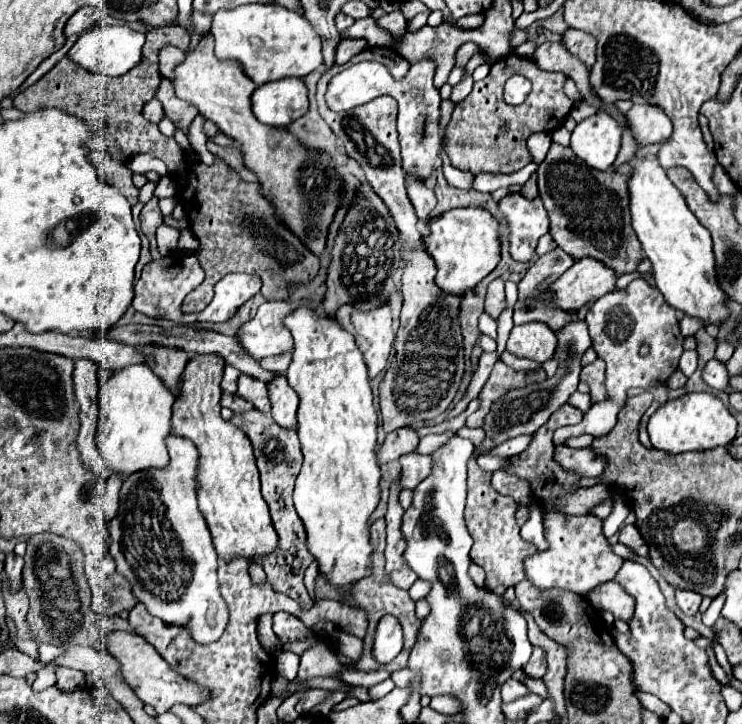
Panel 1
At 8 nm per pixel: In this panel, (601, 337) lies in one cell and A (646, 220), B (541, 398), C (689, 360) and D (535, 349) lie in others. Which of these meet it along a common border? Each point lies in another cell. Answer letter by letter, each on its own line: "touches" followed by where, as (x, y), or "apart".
A: touches (665, 299)
B: touches (588, 332)
C: touches (679, 359)
D: apart

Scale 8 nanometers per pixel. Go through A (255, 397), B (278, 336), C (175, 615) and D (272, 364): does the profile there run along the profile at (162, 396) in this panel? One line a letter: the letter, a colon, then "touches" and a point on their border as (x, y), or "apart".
A: apart
B: apart
C: touches (155, 467)
D: apart

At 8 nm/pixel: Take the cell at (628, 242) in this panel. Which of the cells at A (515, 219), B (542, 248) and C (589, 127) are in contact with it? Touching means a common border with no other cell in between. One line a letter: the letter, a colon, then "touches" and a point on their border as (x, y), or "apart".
A: touches (546, 211)
B: touches (553, 238)
C: touches (585, 162)

